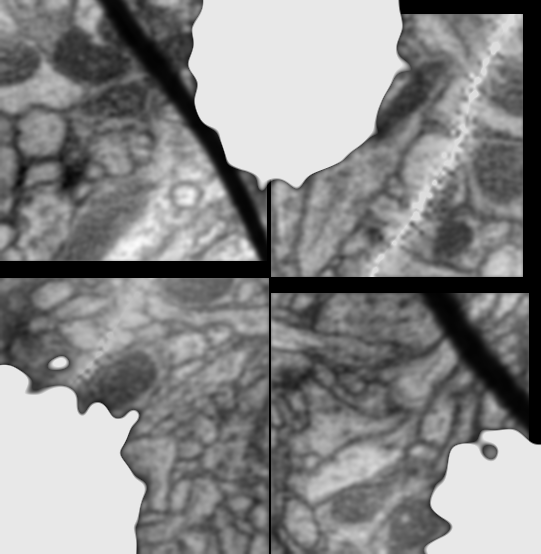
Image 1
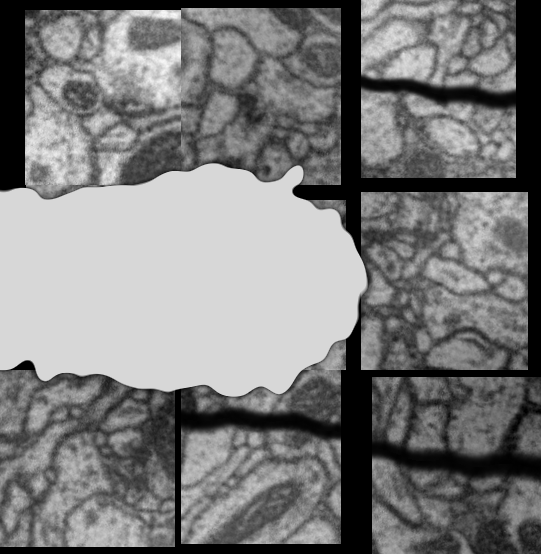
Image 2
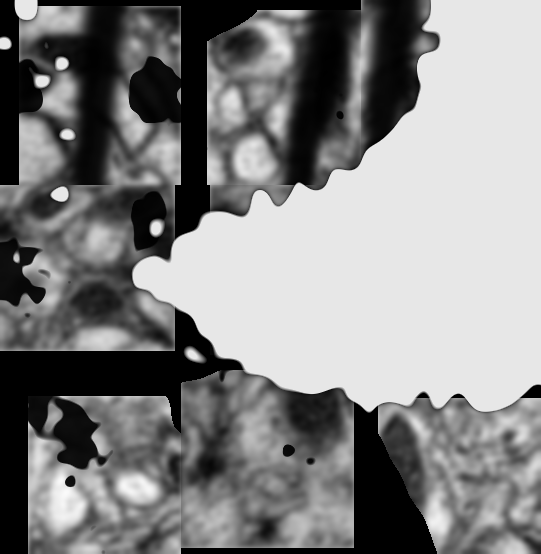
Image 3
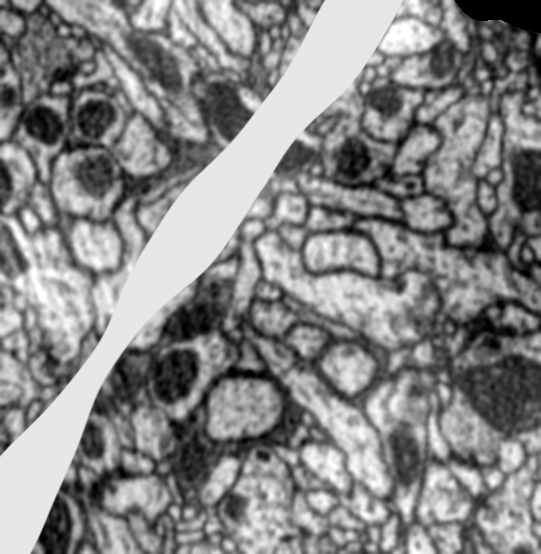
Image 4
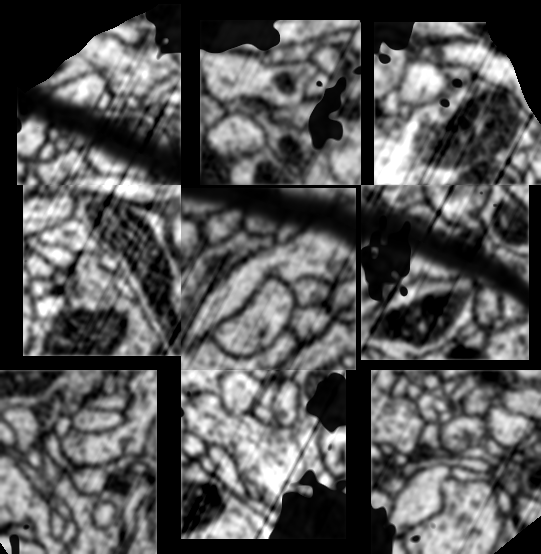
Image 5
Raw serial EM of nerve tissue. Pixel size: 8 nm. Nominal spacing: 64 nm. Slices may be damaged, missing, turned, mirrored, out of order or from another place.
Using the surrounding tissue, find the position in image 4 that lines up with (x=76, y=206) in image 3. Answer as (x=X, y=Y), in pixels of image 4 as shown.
(x=106, y=415)

